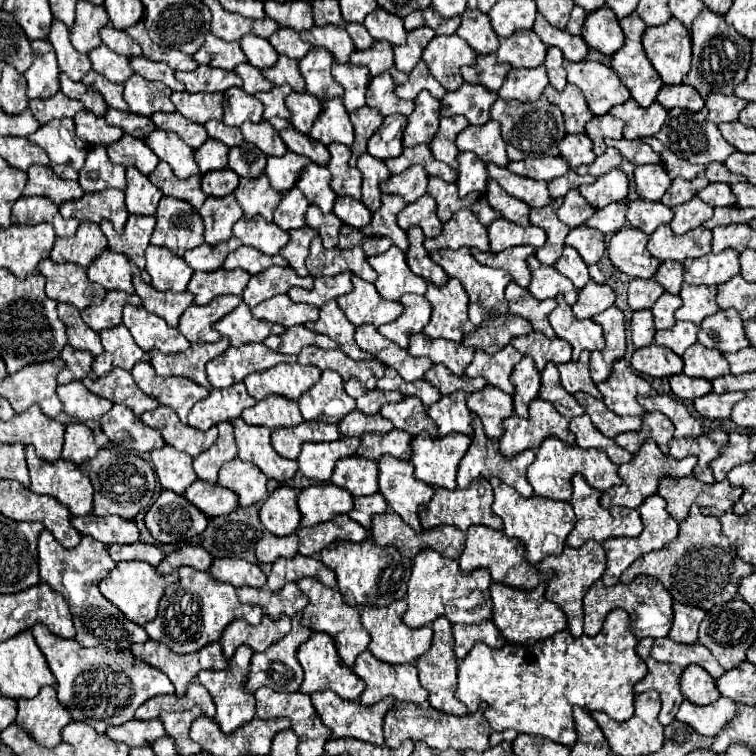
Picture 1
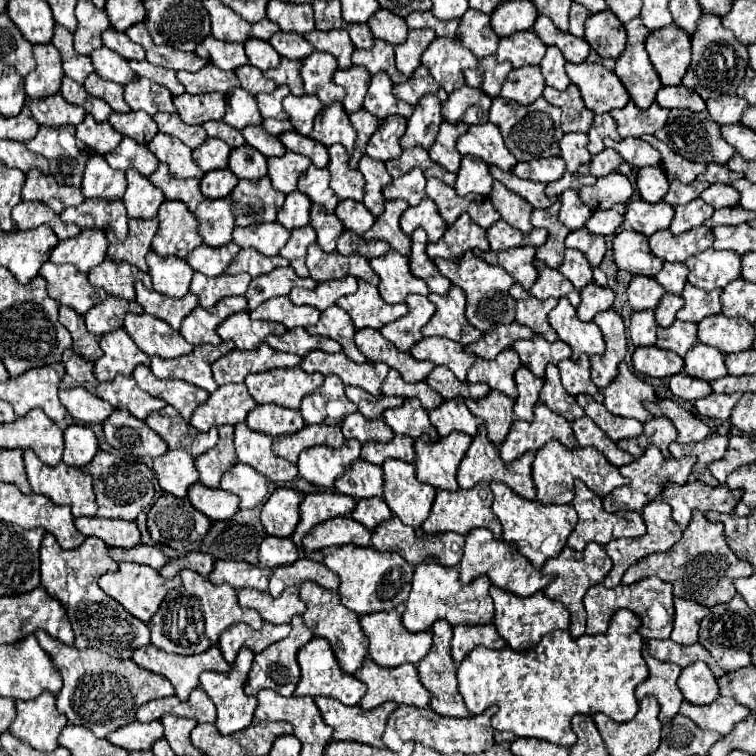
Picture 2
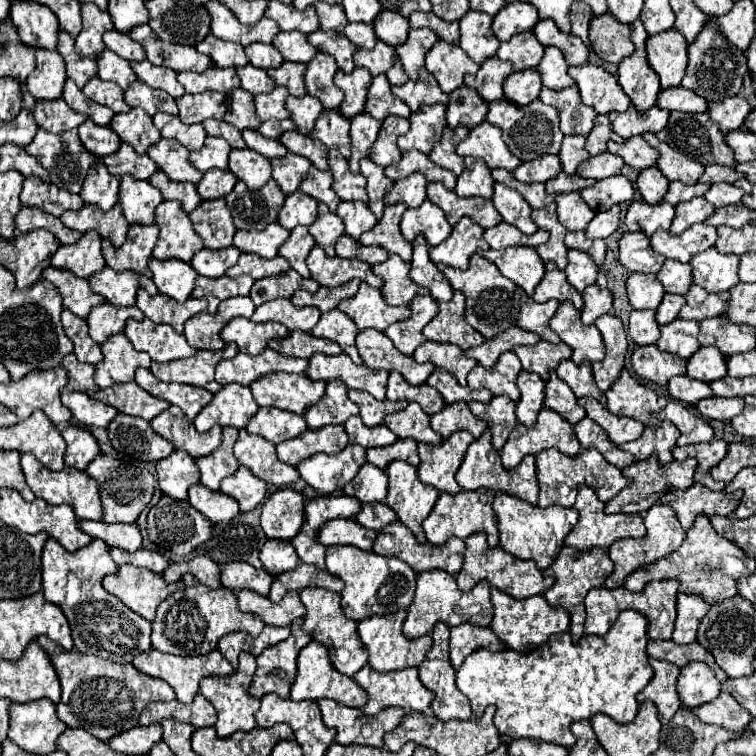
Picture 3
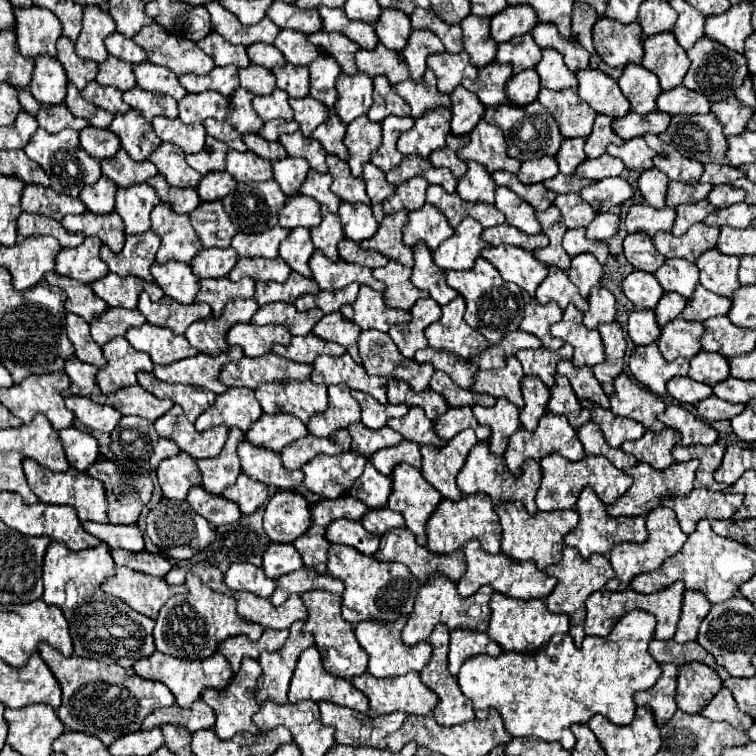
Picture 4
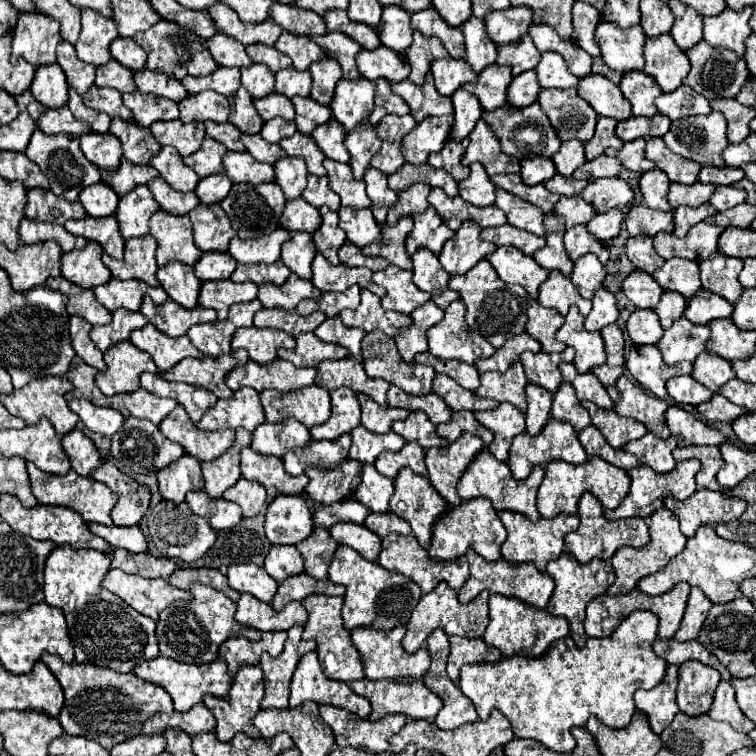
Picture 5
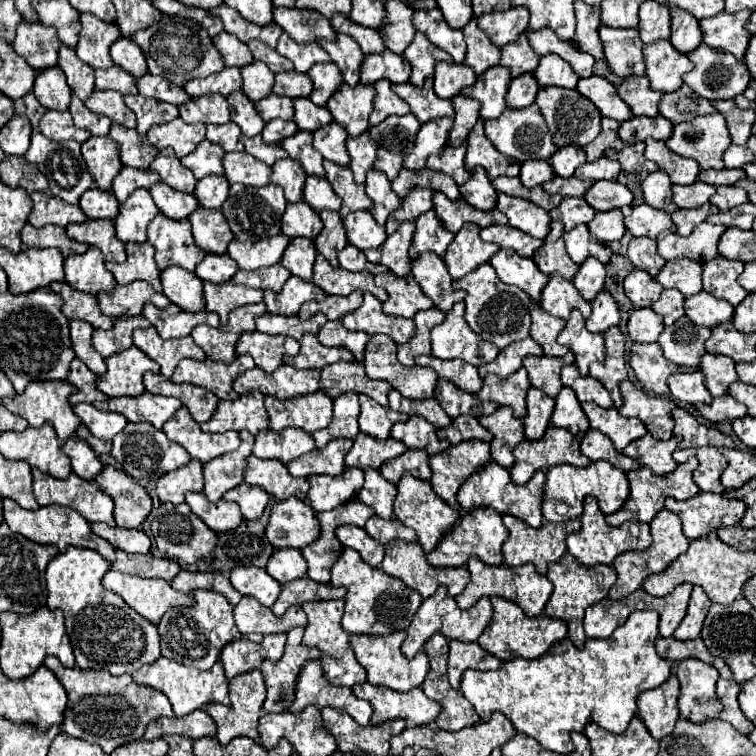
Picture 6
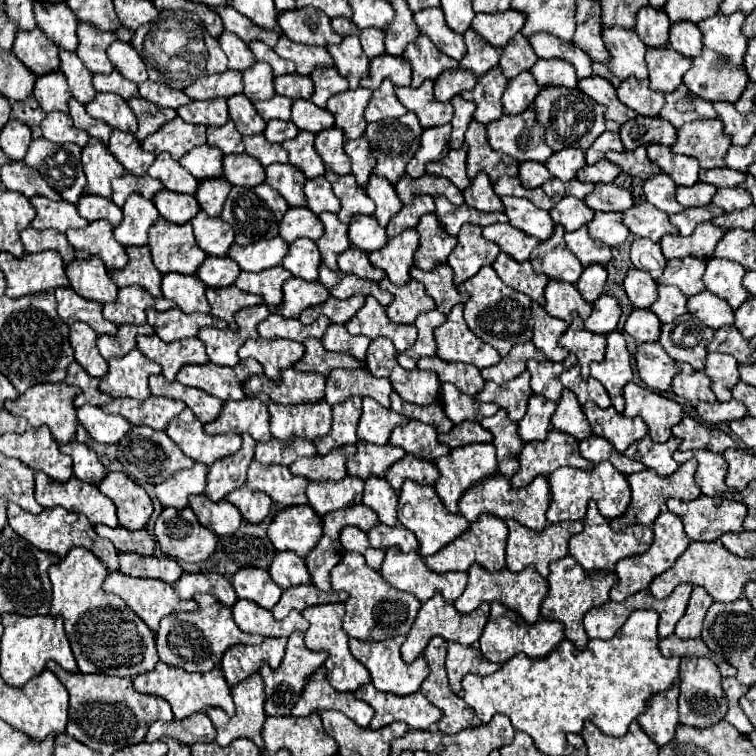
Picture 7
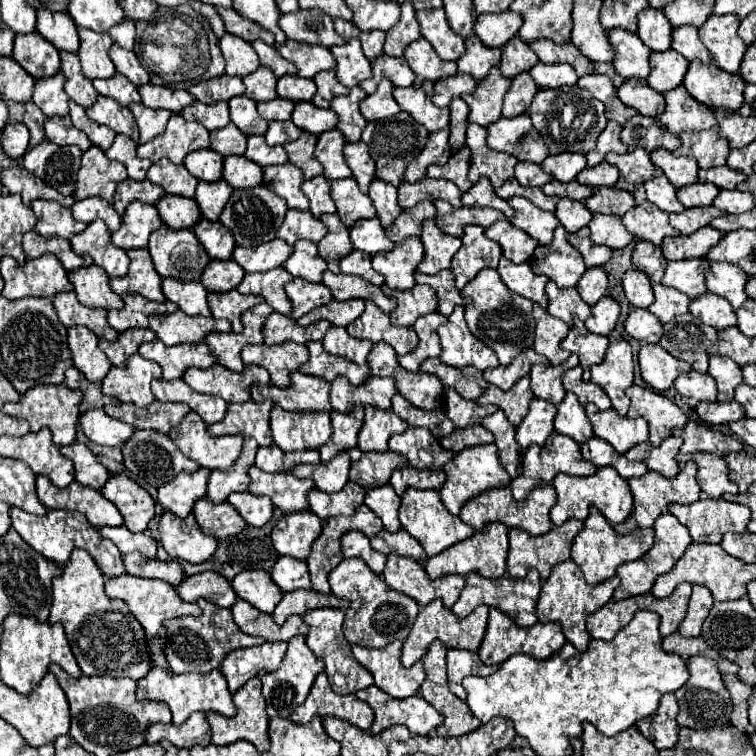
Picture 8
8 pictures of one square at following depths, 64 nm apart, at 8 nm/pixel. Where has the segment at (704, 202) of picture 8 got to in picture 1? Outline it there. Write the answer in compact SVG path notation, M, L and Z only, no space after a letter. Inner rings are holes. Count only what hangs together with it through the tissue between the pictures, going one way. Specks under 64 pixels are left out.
M674 178L672 186L668 188L668 192L662 196L662 204L674 208L678 204L684 204L688 200L692 200L708 182L702 178L694 178L694 180L682 180L682 178Z

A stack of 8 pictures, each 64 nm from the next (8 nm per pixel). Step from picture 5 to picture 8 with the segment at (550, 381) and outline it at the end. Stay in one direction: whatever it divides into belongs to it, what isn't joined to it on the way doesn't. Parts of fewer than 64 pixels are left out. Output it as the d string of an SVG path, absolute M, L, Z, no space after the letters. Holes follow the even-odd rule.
M572 354L564 364L560 366L532 366L532 392L536 398L544 398L550 404L558 406L566 392L562 388L562 376L566 370L578 366L578 356Z

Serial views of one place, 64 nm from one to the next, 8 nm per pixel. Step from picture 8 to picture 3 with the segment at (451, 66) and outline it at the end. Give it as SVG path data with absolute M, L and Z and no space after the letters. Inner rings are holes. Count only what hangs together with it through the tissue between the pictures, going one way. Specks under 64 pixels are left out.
M420 28L420 30L410 30L408 40L396 48L398 60L408 74L408 78L418 80L420 68L424 68L424 58L426 52L438 42L438 36L430 28Z

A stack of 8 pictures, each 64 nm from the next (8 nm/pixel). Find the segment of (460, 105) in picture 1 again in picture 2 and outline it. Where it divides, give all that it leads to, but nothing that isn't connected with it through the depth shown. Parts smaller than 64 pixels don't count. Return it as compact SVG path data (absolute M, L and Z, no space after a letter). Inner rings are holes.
M462 86L460 90L448 94L448 100L442 104L442 116L450 124L484 124L488 122L490 102L492 100L488 100L488 96L480 92L480 88Z

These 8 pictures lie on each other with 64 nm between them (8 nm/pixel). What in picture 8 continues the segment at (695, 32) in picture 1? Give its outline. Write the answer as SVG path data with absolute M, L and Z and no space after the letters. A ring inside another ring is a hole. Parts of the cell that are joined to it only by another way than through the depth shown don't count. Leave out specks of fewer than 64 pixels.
M710 60L708 64L690 64L684 86L688 94L710 108L726 110L726 114L740 114L740 108L744 104L744 82L738 74L728 74Z

